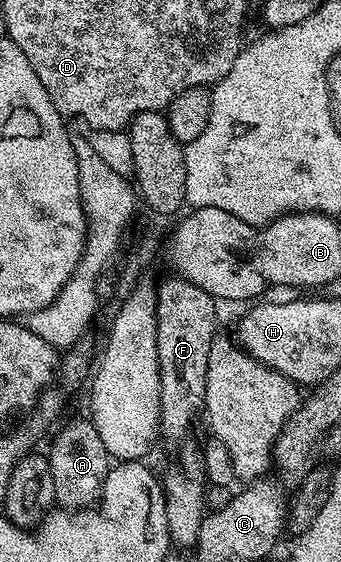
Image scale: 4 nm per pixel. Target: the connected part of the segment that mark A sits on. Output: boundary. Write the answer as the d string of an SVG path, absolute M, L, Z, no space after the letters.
M90 419L71 420L55 436L55 441L51 444L51 452L46 453L49 466L53 470L53 482L55 483L55 503L63 510L82 510L92 507L98 501L103 483L108 472L113 467L111 455L105 450L105 445L101 442L101 437L97 435L97 426L93 426Z

